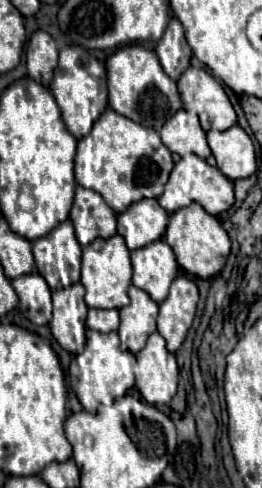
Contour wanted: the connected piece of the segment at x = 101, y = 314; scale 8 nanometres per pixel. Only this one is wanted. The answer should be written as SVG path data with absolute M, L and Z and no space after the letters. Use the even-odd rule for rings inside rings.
M88 309L86 325L88 325L90 329L100 331L100 333L116 331L118 325L120 325L118 309Z

